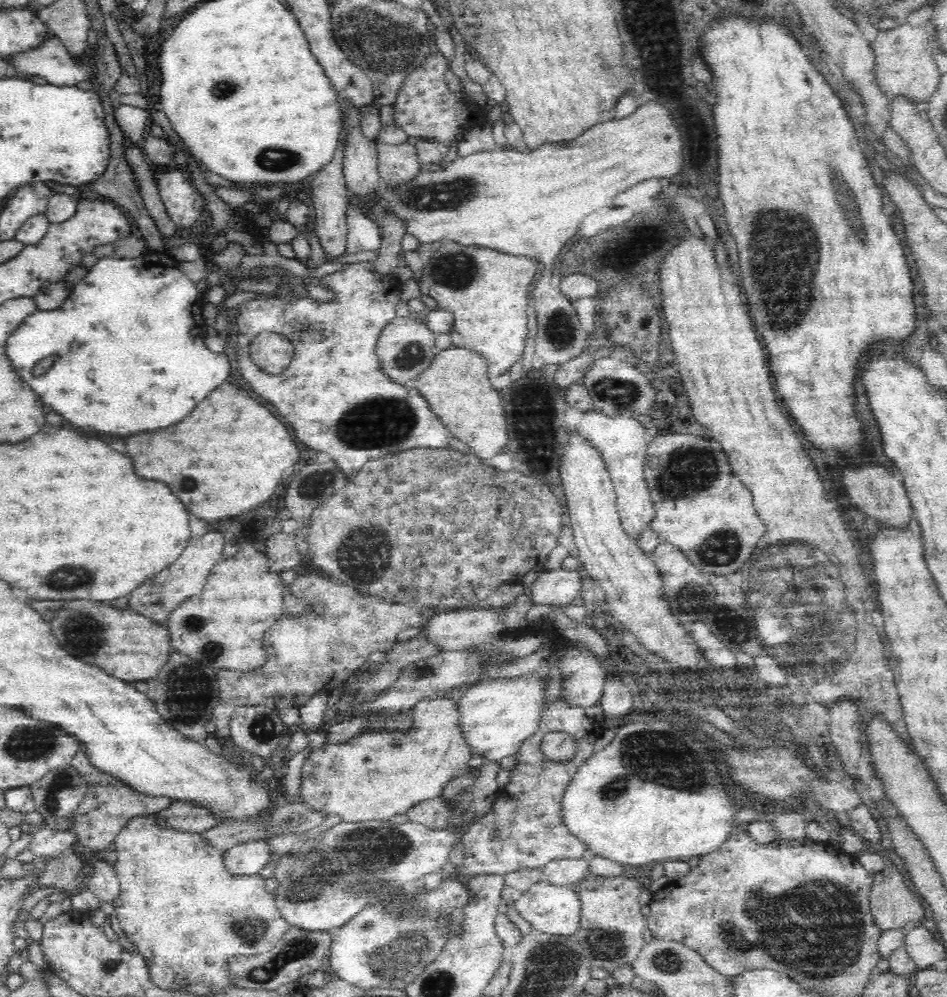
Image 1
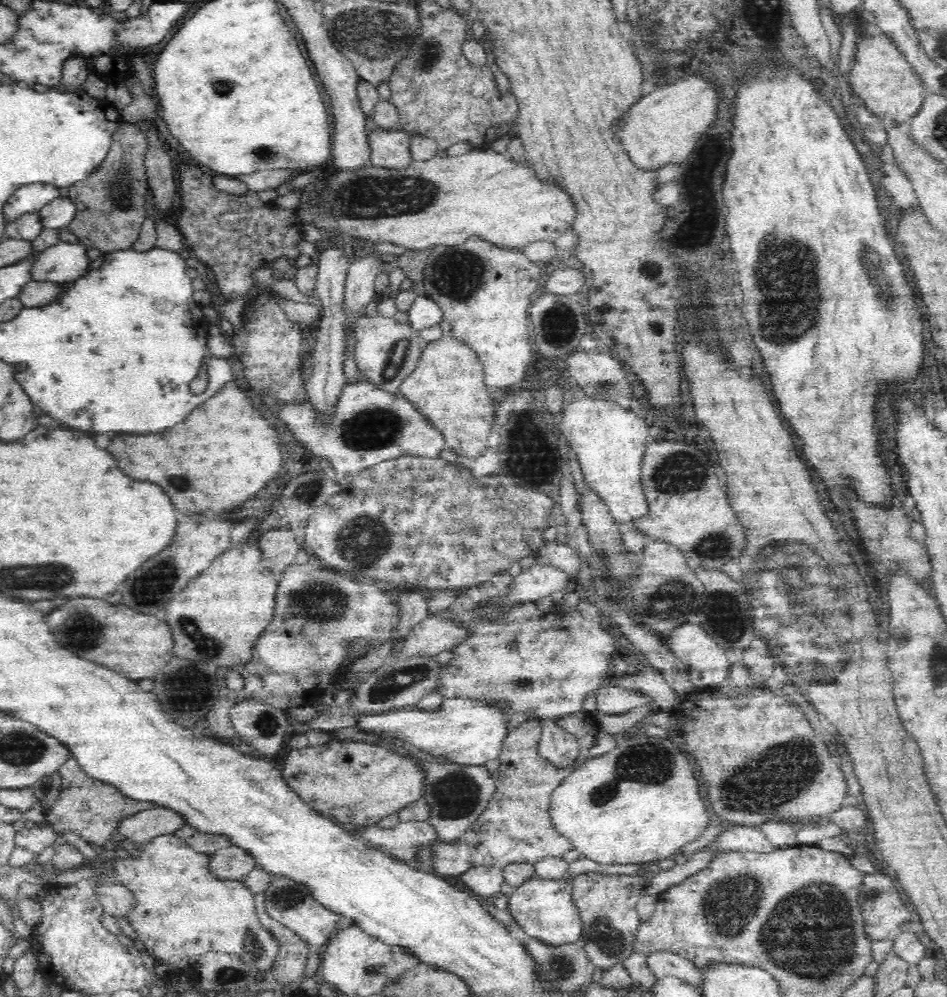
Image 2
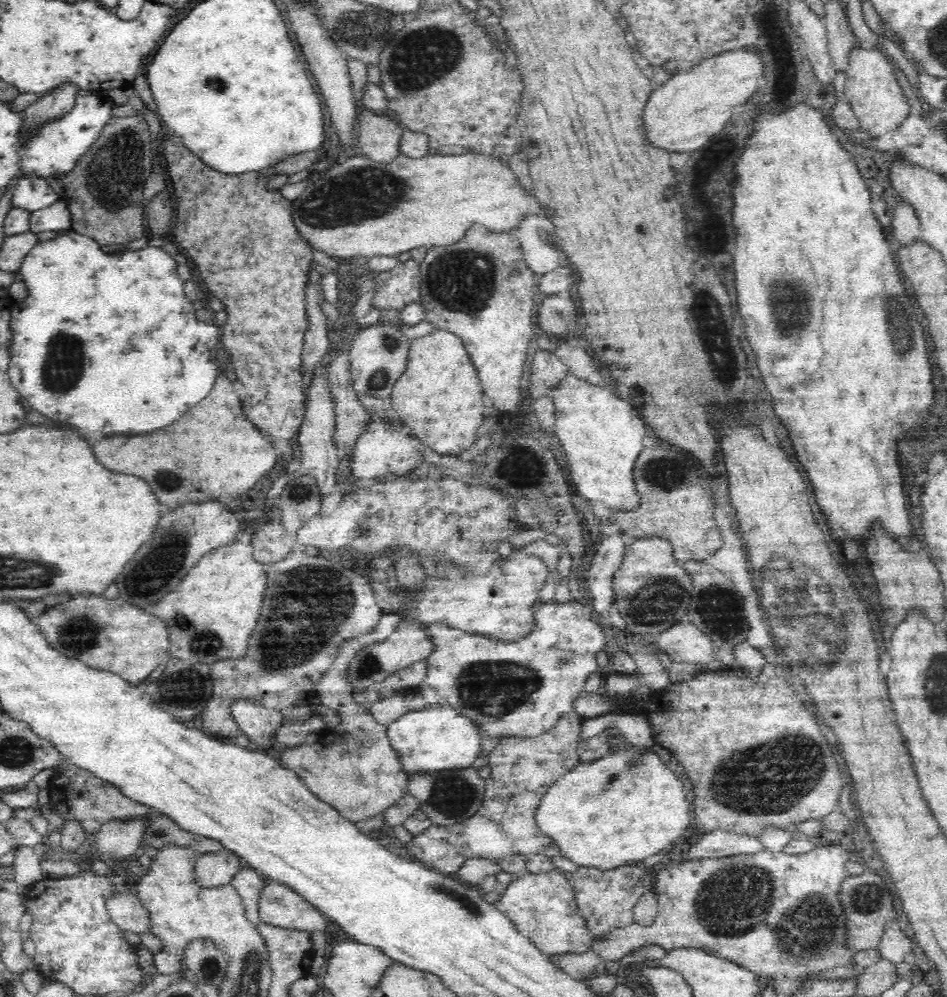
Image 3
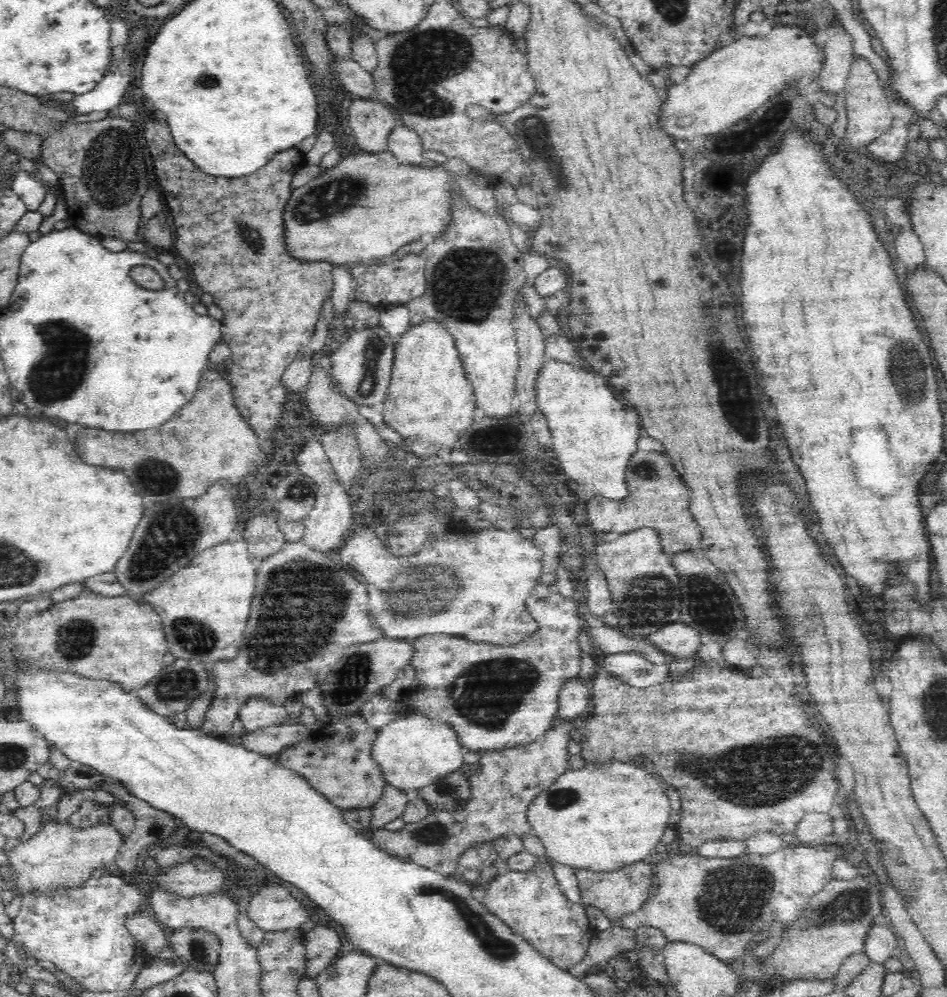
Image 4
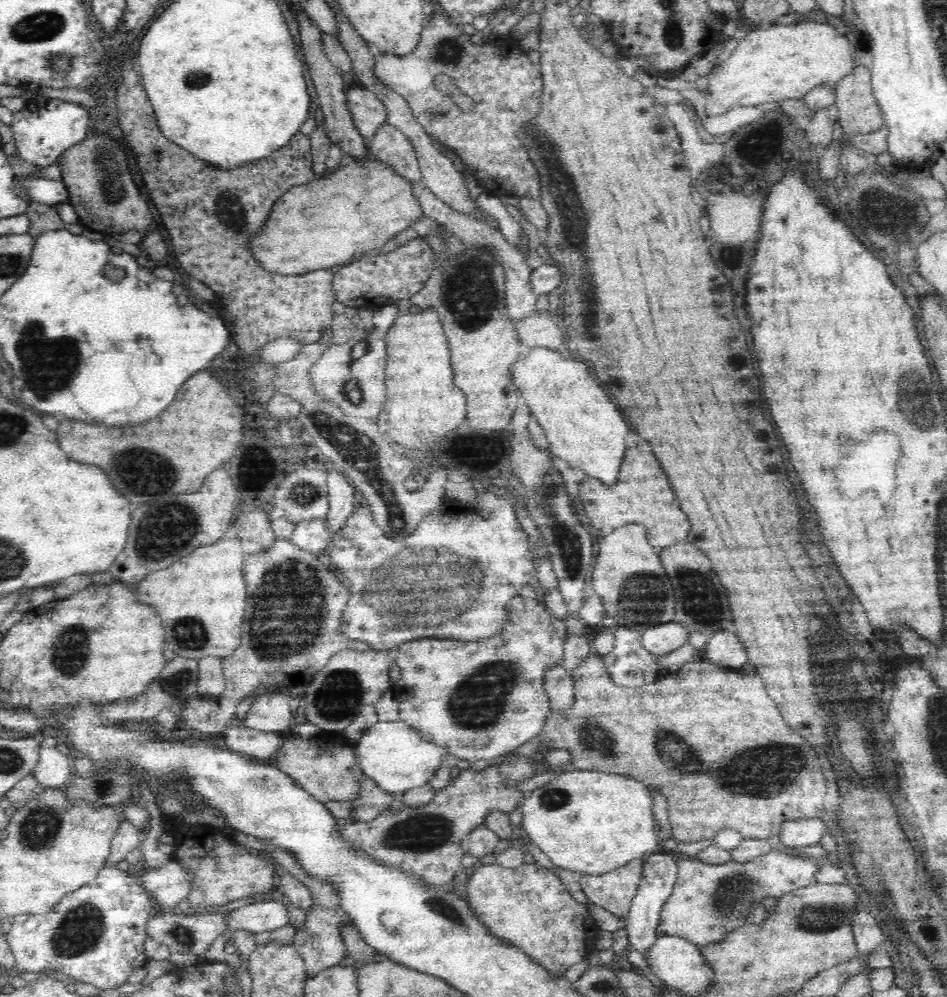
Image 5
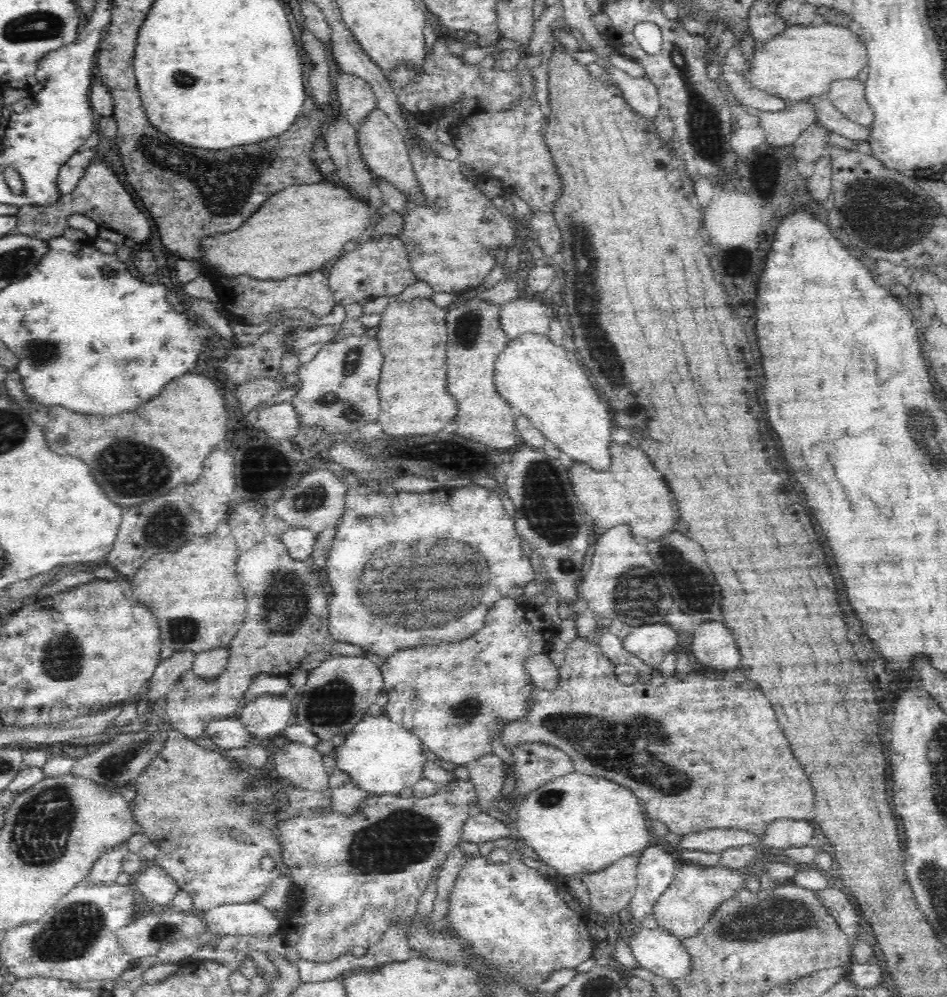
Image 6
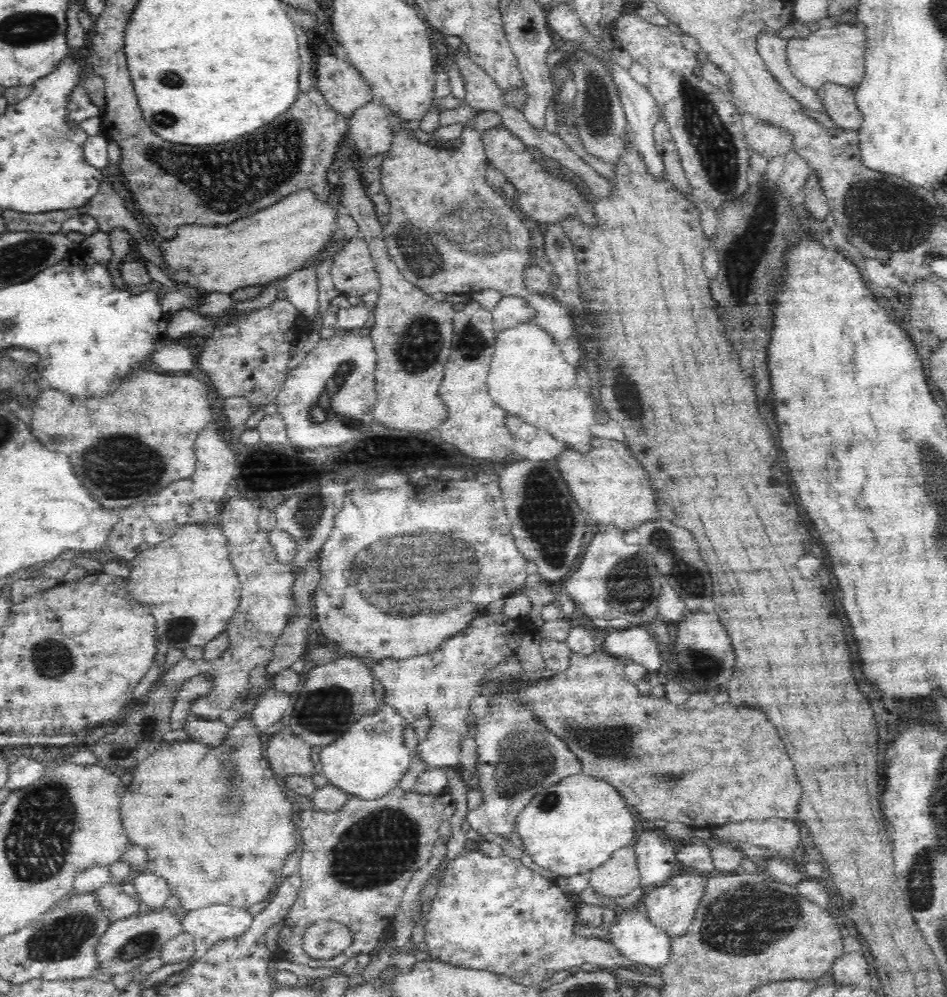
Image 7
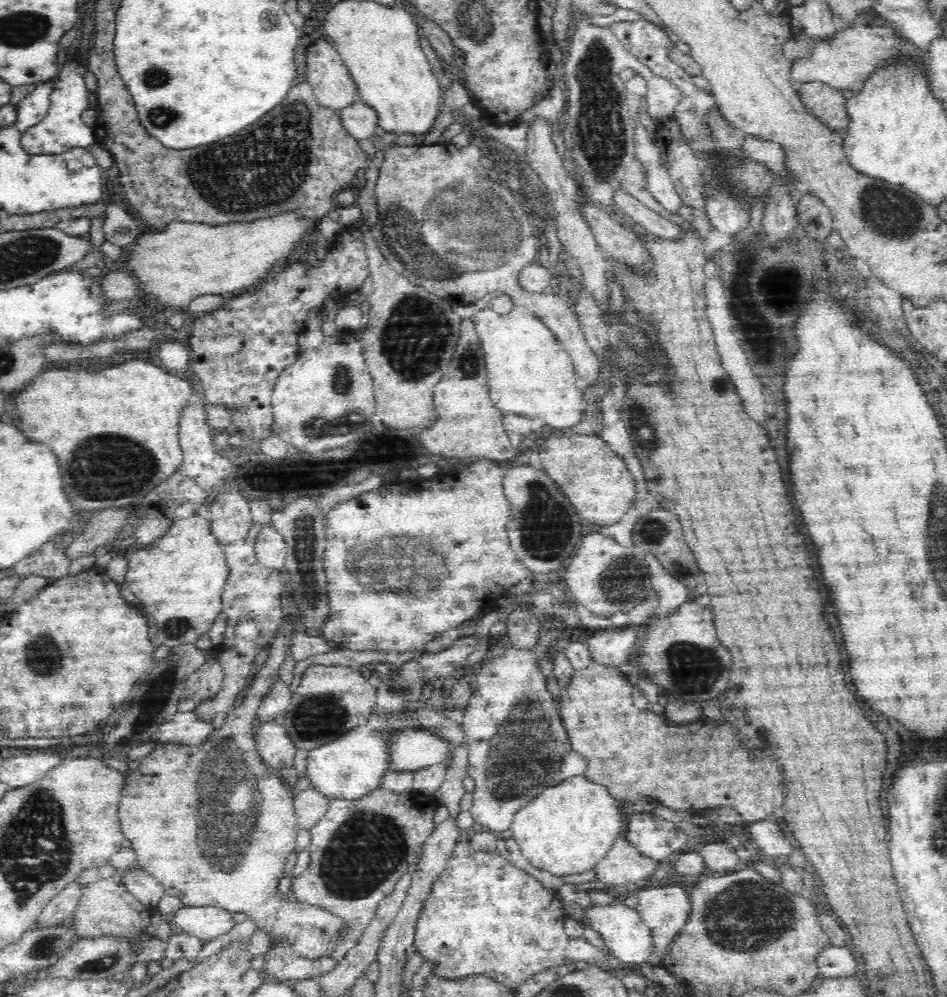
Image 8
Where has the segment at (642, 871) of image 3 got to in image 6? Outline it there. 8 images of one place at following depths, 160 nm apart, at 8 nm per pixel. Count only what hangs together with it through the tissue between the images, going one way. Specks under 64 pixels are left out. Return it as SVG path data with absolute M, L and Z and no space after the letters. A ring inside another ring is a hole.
M638 854L624 855L610 866L581 876L590 893L590 910L611 918L628 908L637 887Z

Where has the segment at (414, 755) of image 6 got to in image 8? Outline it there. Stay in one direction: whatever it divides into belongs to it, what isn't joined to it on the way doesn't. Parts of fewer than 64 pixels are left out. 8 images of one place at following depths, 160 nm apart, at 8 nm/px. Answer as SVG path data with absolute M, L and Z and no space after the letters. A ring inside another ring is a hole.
M384 679L376 689L377 702L374 712L366 724L358 726L344 734L334 742L329 742L324 746L319 746L314 750L309 750L305 757L306 777L302 786L310 786L315 792L332 799L354 800L365 797L371 790L379 788L379 782L383 774L387 771L387 742L394 731L405 726L405 706L407 696L405 694L396 695L390 691L390 683Z

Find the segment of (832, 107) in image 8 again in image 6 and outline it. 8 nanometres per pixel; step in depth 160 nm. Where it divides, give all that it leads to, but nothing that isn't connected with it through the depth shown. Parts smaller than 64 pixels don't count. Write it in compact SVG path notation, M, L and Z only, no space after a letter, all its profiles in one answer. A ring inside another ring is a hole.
M858 78L838 80L830 84L826 96L848 120L870 127L873 111L867 104L864 87Z

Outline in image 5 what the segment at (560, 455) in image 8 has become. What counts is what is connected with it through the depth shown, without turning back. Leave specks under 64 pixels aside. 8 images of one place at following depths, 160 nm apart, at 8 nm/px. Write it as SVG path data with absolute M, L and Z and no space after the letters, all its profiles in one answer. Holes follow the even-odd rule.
M627 447L614 486L605 484L598 477L585 475L580 480L579 491L585 514L595 528L618 528L638 523L645 528L648 542L654 550L686 540L690 524L686 522L686 514L678 508L670 482L652 452ZM658 528L662 528L662 534L654 534Z

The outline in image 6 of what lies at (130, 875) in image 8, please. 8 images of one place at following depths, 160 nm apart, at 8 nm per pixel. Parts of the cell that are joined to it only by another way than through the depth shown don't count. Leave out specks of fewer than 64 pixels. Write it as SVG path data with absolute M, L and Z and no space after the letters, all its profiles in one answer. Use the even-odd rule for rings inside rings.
M159 866L143 867L132 881L137 892L146 898L152 909L168 909L171 907L176 893L179 891L174 879L163 872Z

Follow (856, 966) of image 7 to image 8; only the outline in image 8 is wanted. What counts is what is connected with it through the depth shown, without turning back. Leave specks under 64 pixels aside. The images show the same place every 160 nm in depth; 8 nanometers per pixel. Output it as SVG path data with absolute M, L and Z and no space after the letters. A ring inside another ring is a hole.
M830 946L816 954L818 978L842 978L854 975L856 960L852 958L848 946Z

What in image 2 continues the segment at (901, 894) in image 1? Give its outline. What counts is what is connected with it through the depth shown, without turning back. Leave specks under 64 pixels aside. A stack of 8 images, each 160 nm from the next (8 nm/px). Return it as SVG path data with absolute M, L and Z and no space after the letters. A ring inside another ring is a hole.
M865 874L857 896L864 919L864 933L872 943L888 939L892 930L910 920L911 913L888 874Z

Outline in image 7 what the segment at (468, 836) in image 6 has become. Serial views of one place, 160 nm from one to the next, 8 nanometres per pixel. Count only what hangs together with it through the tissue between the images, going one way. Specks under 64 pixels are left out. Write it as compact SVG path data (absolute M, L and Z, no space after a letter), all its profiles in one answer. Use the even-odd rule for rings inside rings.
M514 681L506 683L500 689L513 689L494 695L488 702L488 712L484 718L477 719L475 733L475 778L473 782L482 793L482 804L478 808L469 811L466 819L470 826L478 832L479 837L488 834L497 834L508 837L515 832L515 824L520 811L542 790L558 784L563 778L573 774L582 773L582 761L578 755L570 750L568 743L558 735L552 733L540 717L536 717L534 709L523 704L522 697L516 693L517 687L522 687L525 681Z

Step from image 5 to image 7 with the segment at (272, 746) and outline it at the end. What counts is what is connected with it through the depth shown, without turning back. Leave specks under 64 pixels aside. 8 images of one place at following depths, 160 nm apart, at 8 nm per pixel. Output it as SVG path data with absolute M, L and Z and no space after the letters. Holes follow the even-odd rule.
M191 713L181 730L184 730L184 734L190 738L190 741L208 746L218 746L229 731L229 727L220 719L199 718L196 714Z

